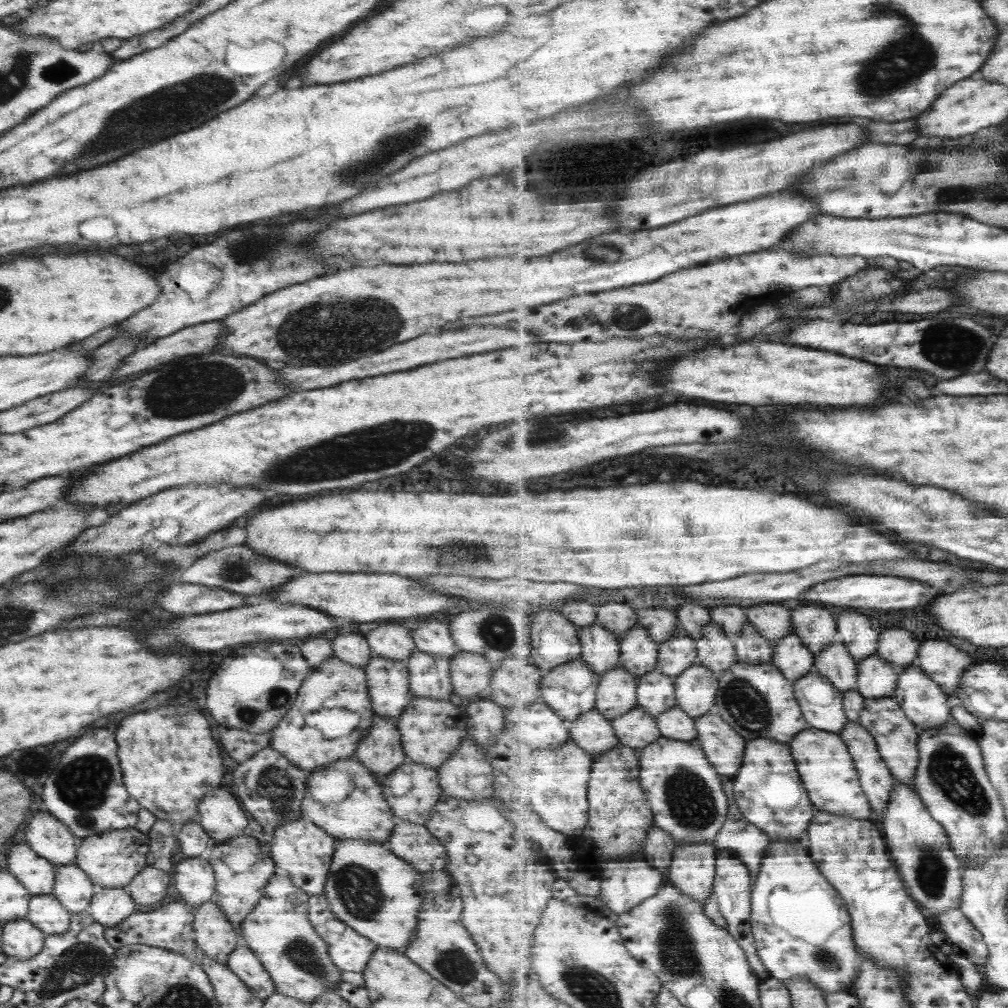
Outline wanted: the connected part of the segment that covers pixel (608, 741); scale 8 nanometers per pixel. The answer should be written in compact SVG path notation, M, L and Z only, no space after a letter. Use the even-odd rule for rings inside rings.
M596 708L570 724L571 738L584 750L593 753L595 760L621 744L612 719Z

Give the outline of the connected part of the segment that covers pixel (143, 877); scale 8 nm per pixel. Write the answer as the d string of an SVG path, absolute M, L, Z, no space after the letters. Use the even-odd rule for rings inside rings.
M145 867L140 873L134 876L134 879L123 889L130 893L134 902L138 904L138 909L148 909L148 904L157 904L166 896L168 890L166 889L171 882L170 872L166 873L154 867Z

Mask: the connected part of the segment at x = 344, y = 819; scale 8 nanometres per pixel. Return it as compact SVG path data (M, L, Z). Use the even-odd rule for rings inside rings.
M354 757L342 761L330 762L336 770L349 772L353 776L355 789L348 794L340 804L320 804L309 794L306 794L301 805L301 817L306 818L316 826L320 826L328 835L338 841L344 839L357 839L386 845L388 838L396 824L396 817L382 794L380 780L374 776L361 762L356 762Z

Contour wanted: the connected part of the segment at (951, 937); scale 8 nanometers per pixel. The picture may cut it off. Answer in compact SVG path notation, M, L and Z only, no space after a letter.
M961 908L947 910L940 914L940 918L947 933L947 942L953 946L955 953L965 956L982 968L988 965L991 950L985 941L985 935Z

